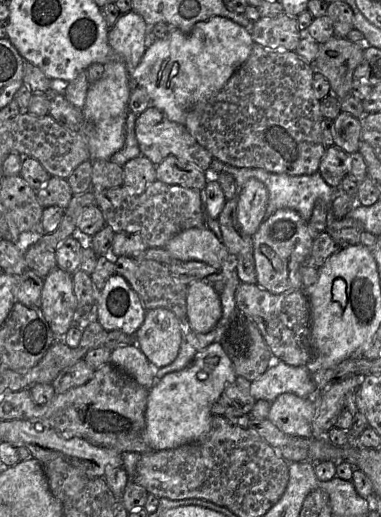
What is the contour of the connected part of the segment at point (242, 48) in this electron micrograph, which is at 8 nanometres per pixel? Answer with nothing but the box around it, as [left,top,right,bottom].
[130,16,254,125]

